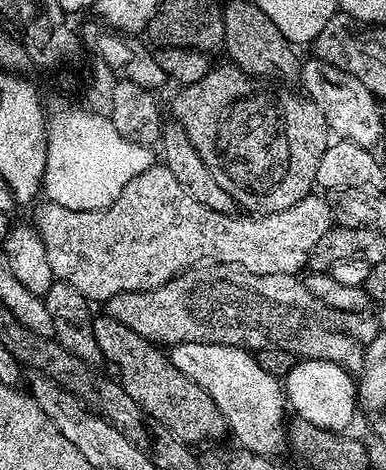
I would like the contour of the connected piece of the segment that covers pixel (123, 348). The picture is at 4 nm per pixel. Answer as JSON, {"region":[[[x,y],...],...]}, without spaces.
{"region":[[[95,314],[93,321],[96,345],[100,345],[103,360],[107,364],[118,363],[118,382],[128,397],[132,397],[132,401],[144,409],[146,415],[156,417],[156,421],[167,427],[181,443],[197,445],[227,434],[226,418],[220,413],[216,401],[212,401],[212,397],[208,397],[208,393],[204,393],[196,381],[180,373],[180,369],[172,365],[169,354],[159,344],[128,329],[128,325],[124,325],[117,314]]]}

